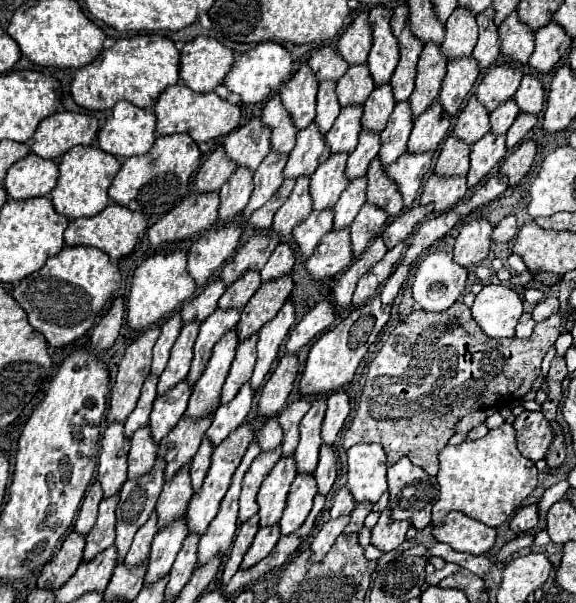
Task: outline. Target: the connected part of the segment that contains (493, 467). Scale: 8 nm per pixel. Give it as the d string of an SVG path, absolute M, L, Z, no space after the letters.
M504 423L498 429L488 431L488 435L484 435L478 441L466 441L458 447L444 447L440 451L440 471L436 475L438 485L440 485L440 497L432 509L432 523L442 525L442 519L450 513L450 511L462 511L490 527L498 527L502 525L516 509L518 505L536 489L538 483L538 469L534 465L534 461L526 459L518 447L516 447L516 431L510 423Z

